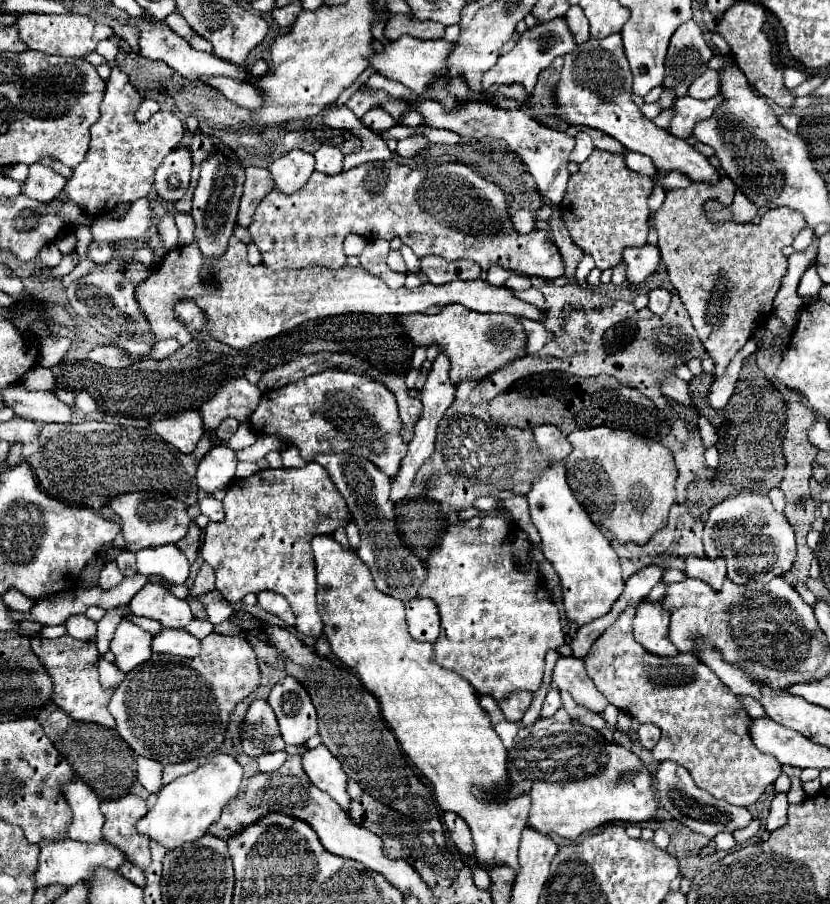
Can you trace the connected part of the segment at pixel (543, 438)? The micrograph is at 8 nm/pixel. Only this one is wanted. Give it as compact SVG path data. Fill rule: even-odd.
M541 425L533 429L533 435L545 461L563 461L571 453L567 437L553 425Z

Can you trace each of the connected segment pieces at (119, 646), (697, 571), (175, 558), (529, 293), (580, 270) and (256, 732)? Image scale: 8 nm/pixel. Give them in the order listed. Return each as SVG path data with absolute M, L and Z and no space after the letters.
M121 619L115 637L111 639L111 651L117 659L117 667L127 673L151 657L151 633L137 627L129 619Z
M687 557L687 577L695 577L705 581L713 591L721 591L723 579L727 577L725 573L725 561L709 561L707 557Z
M175 545L141 549L137 553L137 573L159 575L171 585L181 585L189 577L189 561Z
M525 289L525 291L513 291L513 295L517 297L517 299L521 299L521 301L525 301L525 303L531 303L531 305L535 305L537 309L545 309L545 299L543 299L543 295L537 291L537 289Z
M584 254L584 256L576 270L576 273L575 273L575 276L578 280L578 285L580 287L583 287L583 288L588 287L585 279L587 278L587 275L590 273L590 271L593 268L595 268L595 262L594 262L593 258L588 254Z
M255 699L241 723L241 751L249 757L285 749L273 709L265 699Z

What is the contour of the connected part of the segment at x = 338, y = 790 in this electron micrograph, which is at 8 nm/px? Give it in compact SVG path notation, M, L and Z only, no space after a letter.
M325 745L307 751L307 755L303 757L303 771L317 789L329 793L343 809L349 807L351 799L345 791L347 775L341 769L341 763L331 755Z

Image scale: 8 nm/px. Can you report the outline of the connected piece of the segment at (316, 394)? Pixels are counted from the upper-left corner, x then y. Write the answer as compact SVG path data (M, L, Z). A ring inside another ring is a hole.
M327 369L277 391L263 393L261 403L251 415L251 425L257 435L277 435L285 443L297 445L305 459L325 451L349 451L369 457L389 477L397 473L401 457L407 453L407 445L401 439L403 423L395 395L381 381L341 369Z

